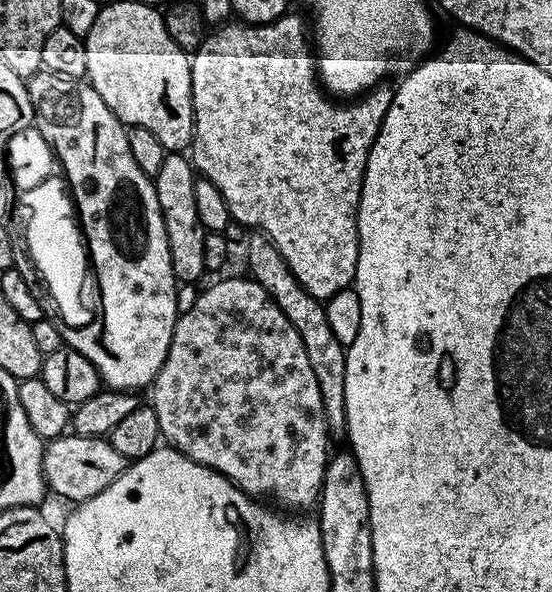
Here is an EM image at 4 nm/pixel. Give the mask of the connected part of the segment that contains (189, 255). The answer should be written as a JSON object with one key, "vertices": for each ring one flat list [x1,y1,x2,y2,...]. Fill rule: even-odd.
{"vertices":[[181,151,166,152,163,167,159,167,153,186,159,199,159,211,163,215,163,227,167,231,167,243,171,251,171,267,178,282,197,281,203,277,203,239,206,229,199,219,199,210,195,208,195,183,198,174,188,156]]}

